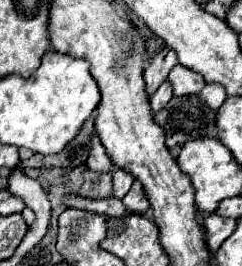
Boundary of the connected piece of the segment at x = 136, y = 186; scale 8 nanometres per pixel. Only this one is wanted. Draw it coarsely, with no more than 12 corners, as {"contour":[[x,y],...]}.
{"contour":[[133,183],[125,195],[125,207],[135,213],[147,213],[149,199],[143,185]]}

